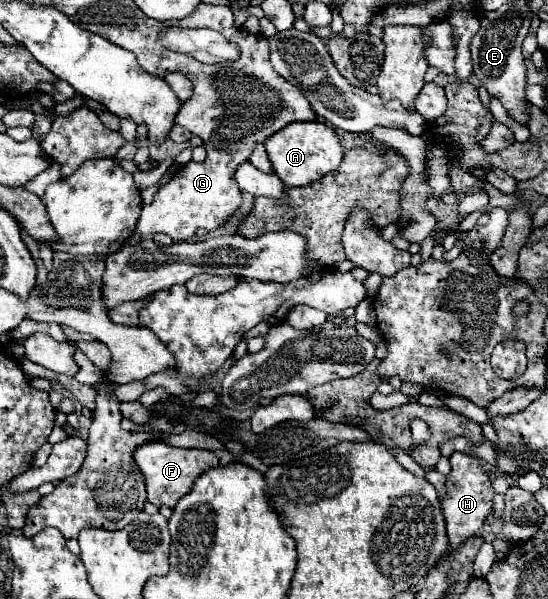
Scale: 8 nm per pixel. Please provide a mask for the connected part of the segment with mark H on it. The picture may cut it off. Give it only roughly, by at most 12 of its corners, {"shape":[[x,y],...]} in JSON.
{"shape":[[455,451],[441,499],[449,551],[479,533],[495,495],[475,457]]}

